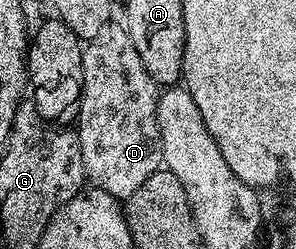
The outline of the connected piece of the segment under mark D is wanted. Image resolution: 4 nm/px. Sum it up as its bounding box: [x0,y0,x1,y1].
[75,22,162,201]

